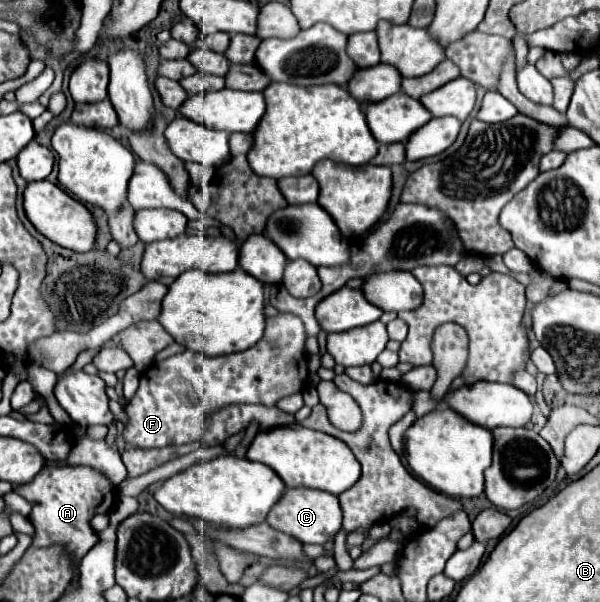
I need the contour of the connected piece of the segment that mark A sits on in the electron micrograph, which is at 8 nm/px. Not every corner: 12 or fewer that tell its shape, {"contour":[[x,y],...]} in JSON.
{"contour":[[44,467],[16,487],[34,547],[80,561],[116,487],[94,467]]}

